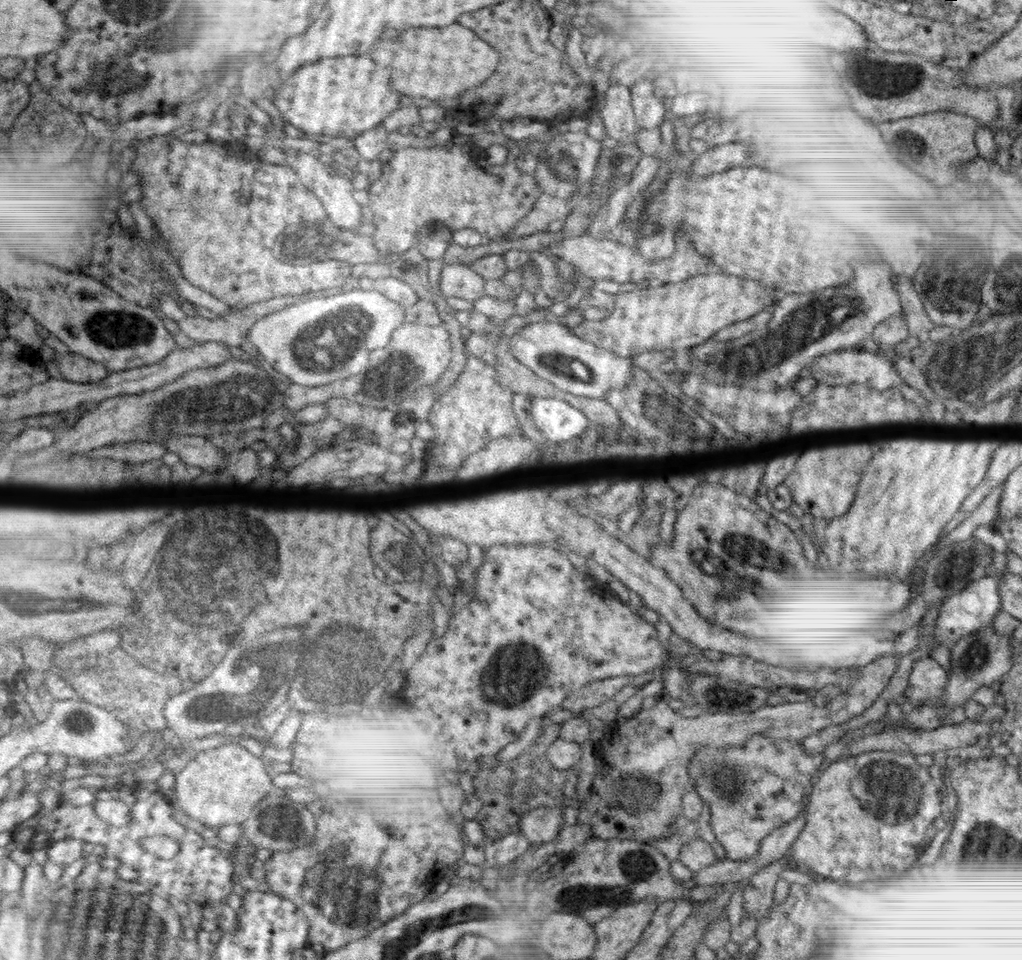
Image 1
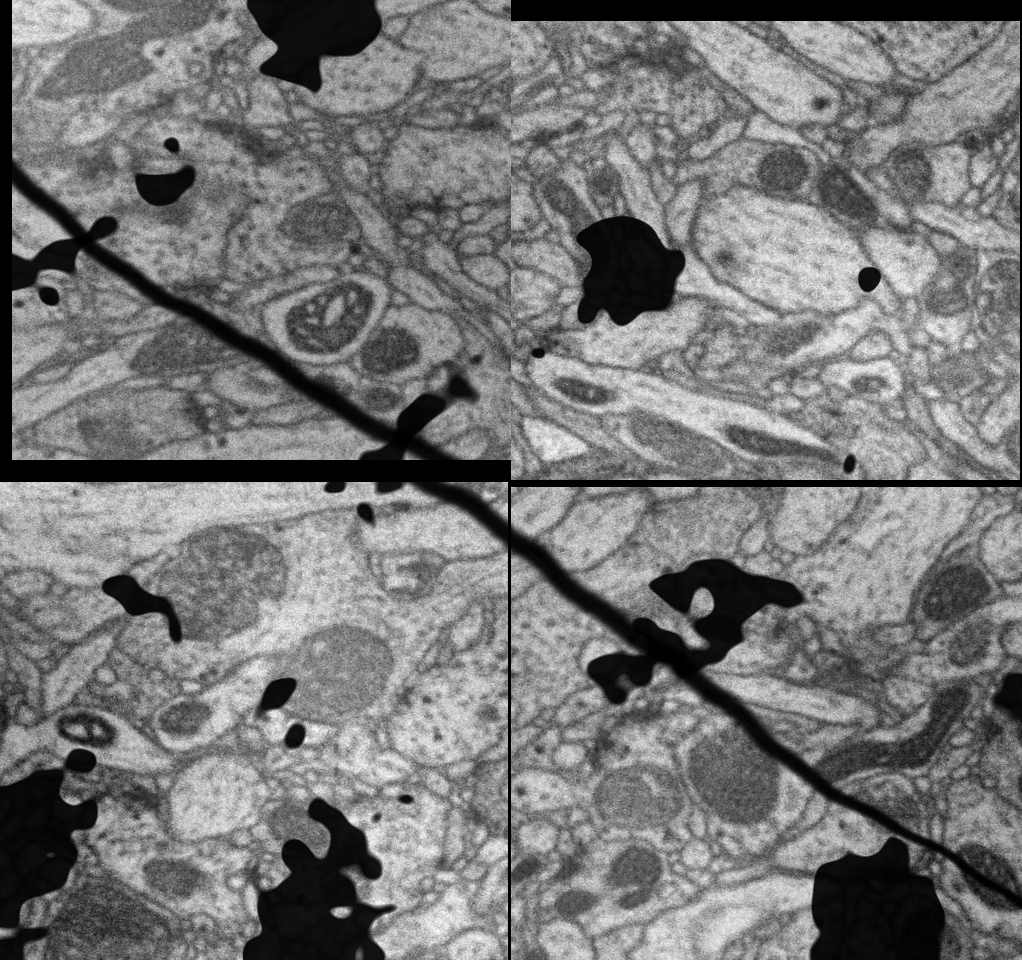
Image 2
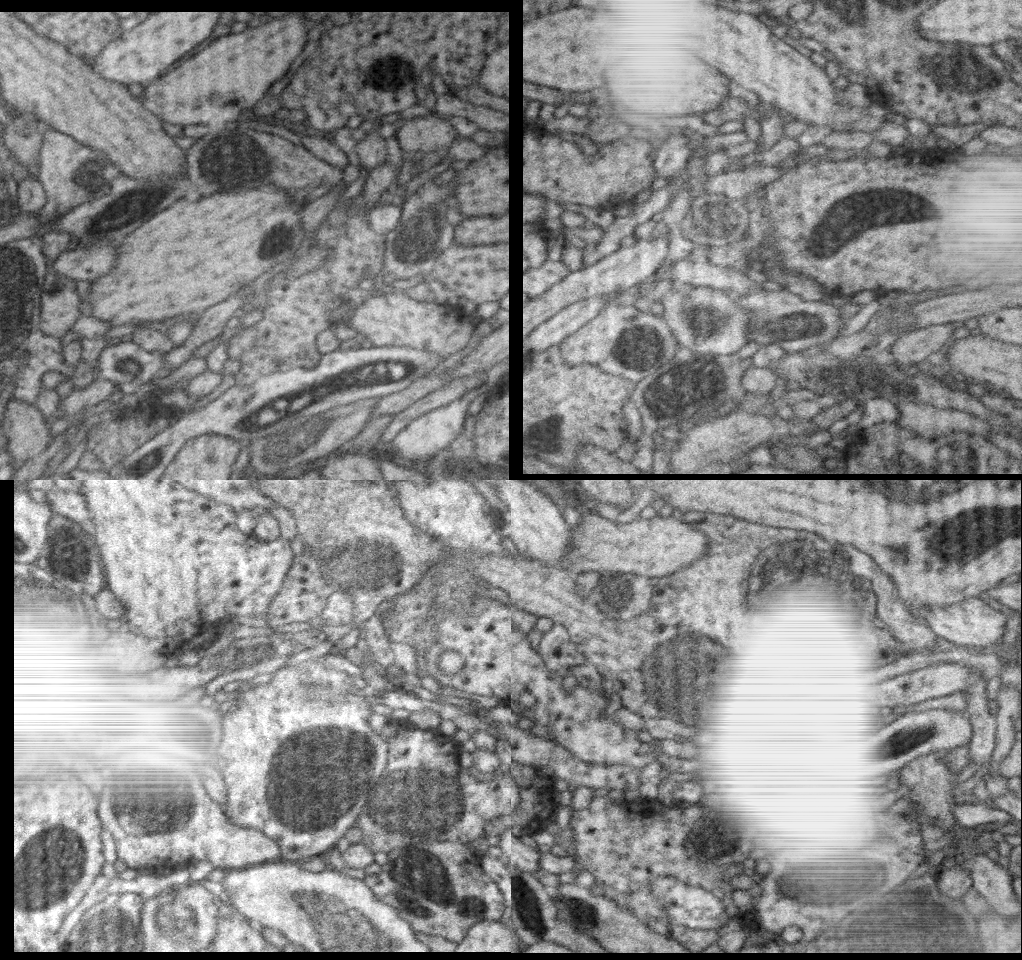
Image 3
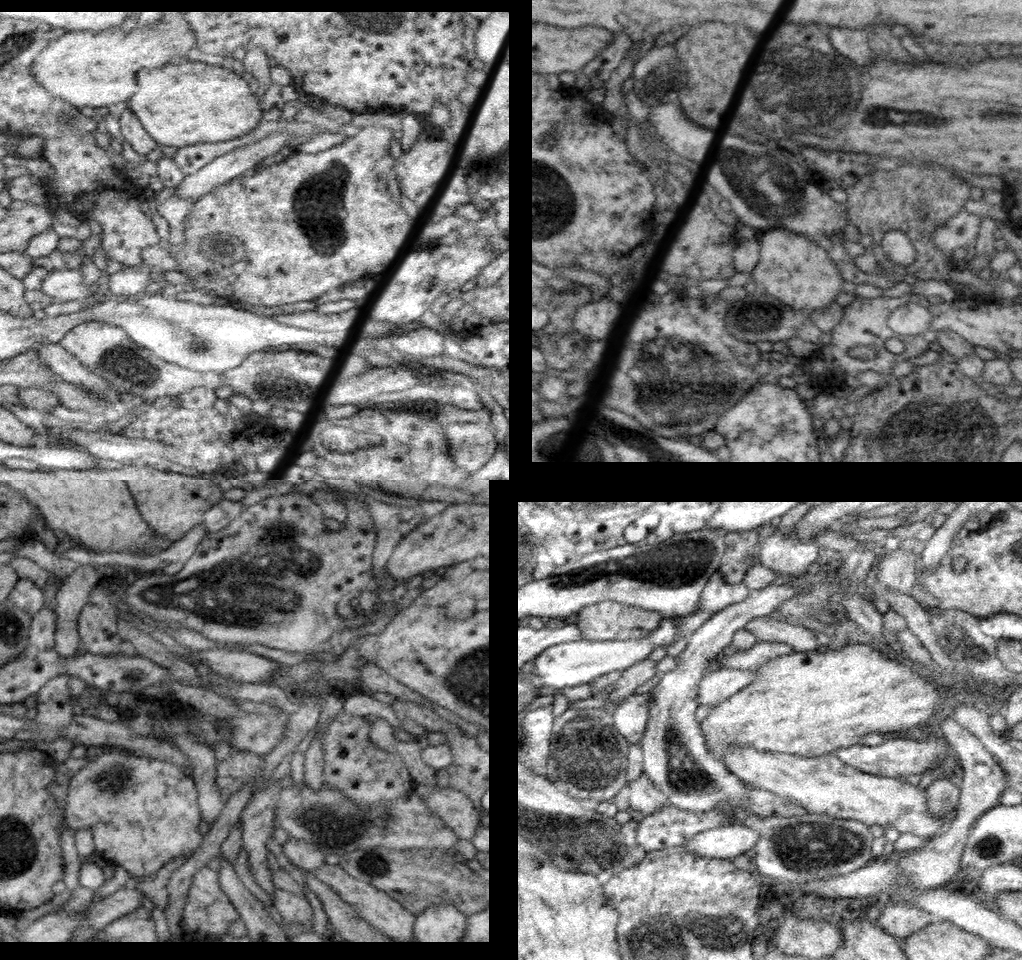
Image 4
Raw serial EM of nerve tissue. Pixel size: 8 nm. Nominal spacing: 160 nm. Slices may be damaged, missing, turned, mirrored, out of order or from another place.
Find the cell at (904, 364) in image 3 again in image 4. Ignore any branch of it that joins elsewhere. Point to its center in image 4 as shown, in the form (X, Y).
(424, 343)

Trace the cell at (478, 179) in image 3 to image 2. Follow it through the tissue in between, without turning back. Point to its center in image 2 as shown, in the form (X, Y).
(421, 167)

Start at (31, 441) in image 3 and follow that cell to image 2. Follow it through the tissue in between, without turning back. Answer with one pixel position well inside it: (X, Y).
(1011, 404)

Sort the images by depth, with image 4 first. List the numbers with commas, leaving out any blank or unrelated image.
4, 1, 2, 3

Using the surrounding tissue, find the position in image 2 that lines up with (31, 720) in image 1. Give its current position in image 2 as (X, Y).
(33, 726)

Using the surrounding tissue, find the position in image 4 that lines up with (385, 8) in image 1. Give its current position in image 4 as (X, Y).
(128, 19)

